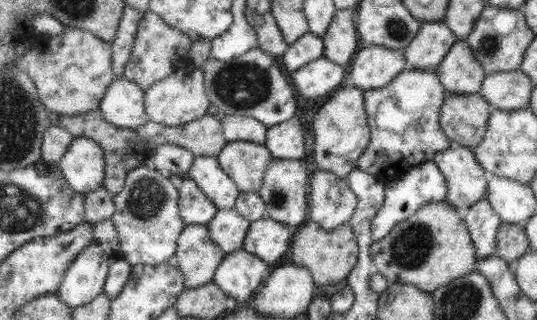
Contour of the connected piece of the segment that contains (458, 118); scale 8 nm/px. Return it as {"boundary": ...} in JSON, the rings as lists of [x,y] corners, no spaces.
{"boundary":[[[446,91],[439,125],[442,133],[464,147],[476,148],[482,141],[492,107],[477,94],[452,94]]]}

